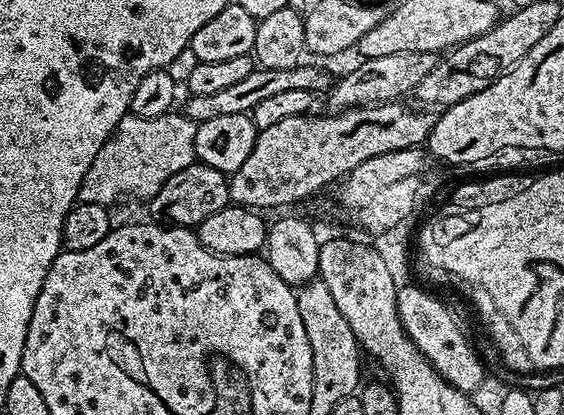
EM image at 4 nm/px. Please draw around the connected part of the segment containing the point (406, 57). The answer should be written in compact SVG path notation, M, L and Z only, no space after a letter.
M400 50L398 54L385 54L382 58L360 59L352 72L336 79L326 93L328 109L343 112L347 108L366 108L369 104L390 104L410 97L417 86L421 86L426 76L441 56L438 52L425 50Z

